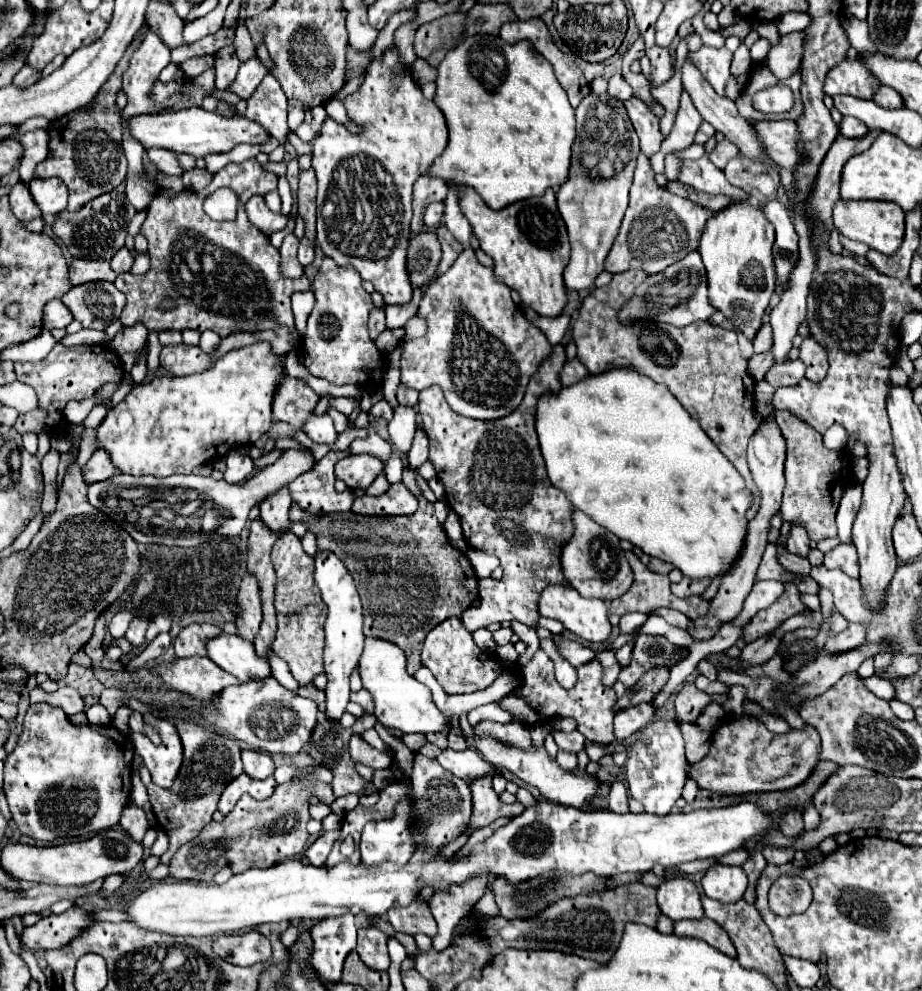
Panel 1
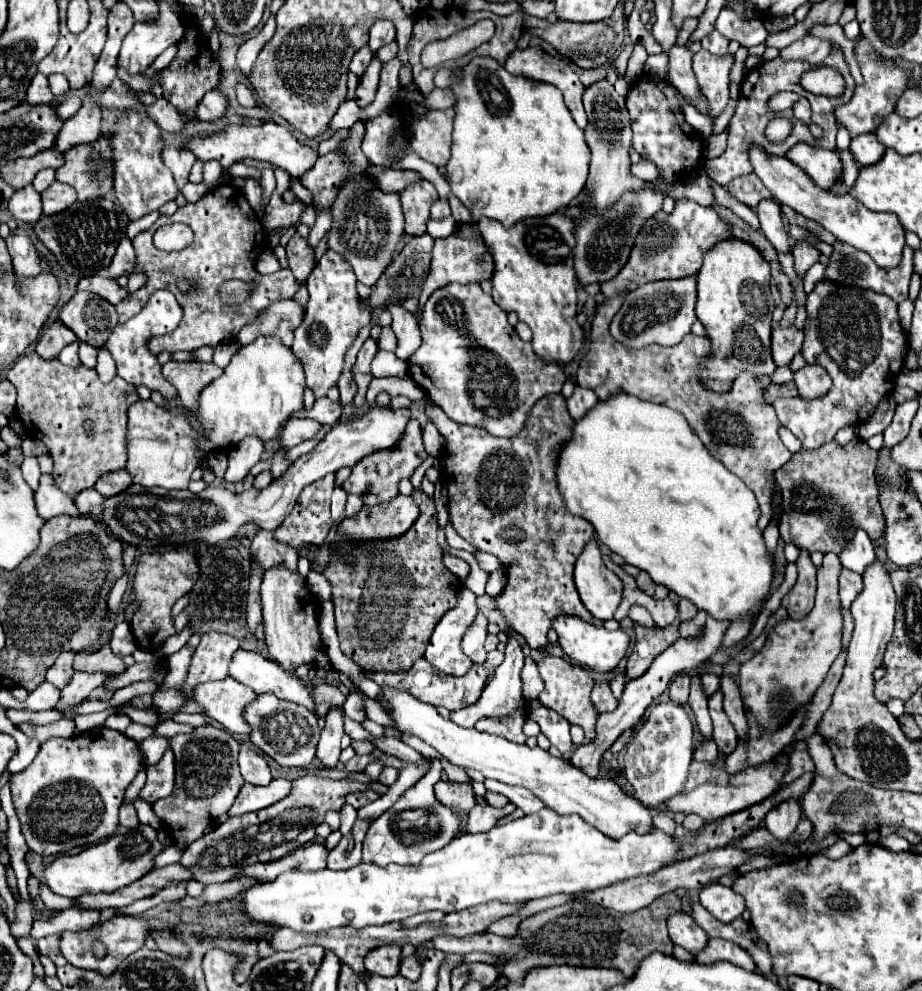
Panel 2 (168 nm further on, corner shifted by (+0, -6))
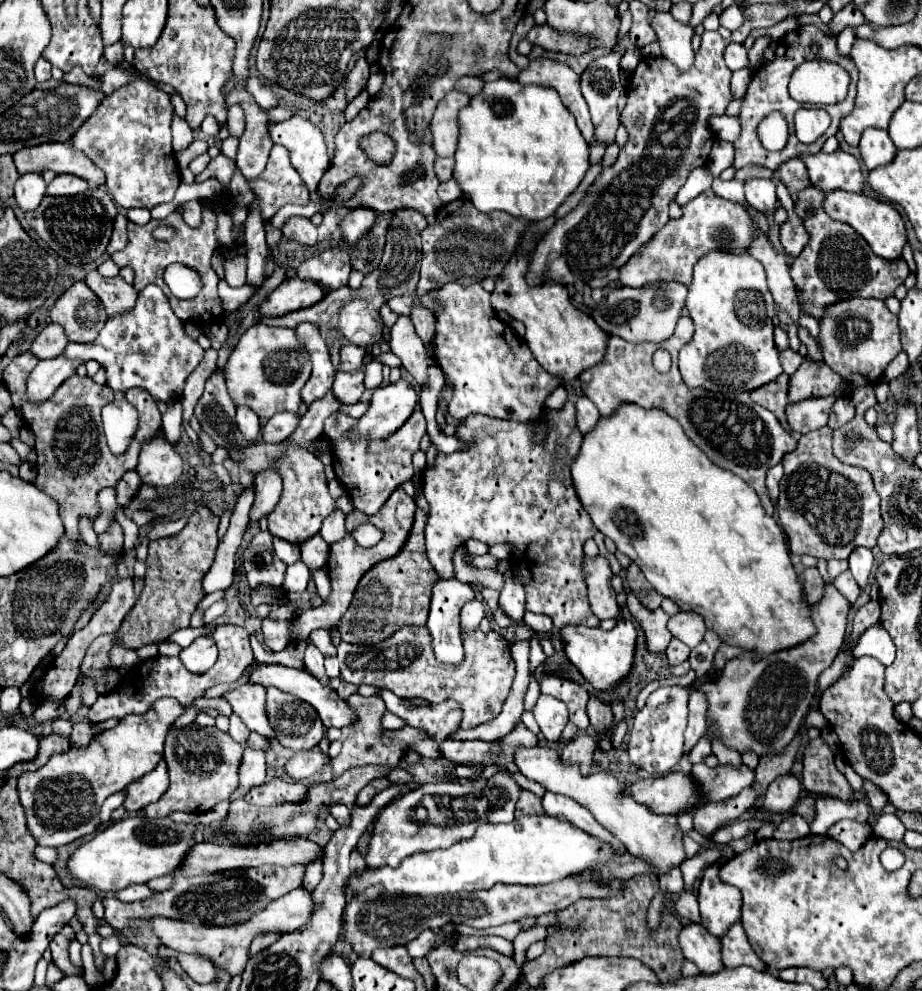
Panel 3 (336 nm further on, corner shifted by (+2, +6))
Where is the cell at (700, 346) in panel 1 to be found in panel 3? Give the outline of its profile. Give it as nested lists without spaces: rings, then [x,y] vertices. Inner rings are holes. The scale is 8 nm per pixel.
[[[680,317],[678,327],[672,337],[662,343],[628,343],[620,337],[608,337],[608,351],[600,365],[586,369],[580,375],[580,385],[584,395],[598,407],[600,415],[610,417],[622,403],[634,403],[644,409],[662,409],[674,417],[688,439],[700,447],[706,457],[738,475],[748,487],[752,487],[762,507],[768,515],[774,515],[774,505],[766,489],[766,473],[770,467],[778,465],[786,453],[796,451],[798,441],[792,439],[780,425],[780,421],[768,409],[752,403],[748,393],[738,393],[736,397],[722,397],[722,393],[710,393],[706,389],[690,389],[682,383],[678,375],[678,351],[694,335],[694,323],[690,317]],[[656,349],[666,349],[672,355],[672,369],[668,373],[658,373],[652,365],[652,355]]]

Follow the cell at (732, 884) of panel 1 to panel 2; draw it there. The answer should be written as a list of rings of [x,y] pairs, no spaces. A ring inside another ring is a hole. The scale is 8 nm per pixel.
[[[710,883],[700,891],[700,903],[706,911],[710,911],[718,921],[734,921],[746,909],[742,895],[734,893],[734,889],[724,887],[720,883]]]

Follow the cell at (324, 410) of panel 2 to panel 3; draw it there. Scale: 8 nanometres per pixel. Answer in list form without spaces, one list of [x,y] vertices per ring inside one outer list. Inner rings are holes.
[[[364,369],[350,371],[350,373],[338,371],[334,385],[332,385],[332,391],[338,397],[338,401],[358,403],[364,393]]]

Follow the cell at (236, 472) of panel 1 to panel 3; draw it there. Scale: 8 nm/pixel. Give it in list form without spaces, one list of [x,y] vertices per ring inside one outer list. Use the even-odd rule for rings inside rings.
[[[246,405],[236,407],[236,425],[248,441],[256,441],[260,437],[260,419]]]

